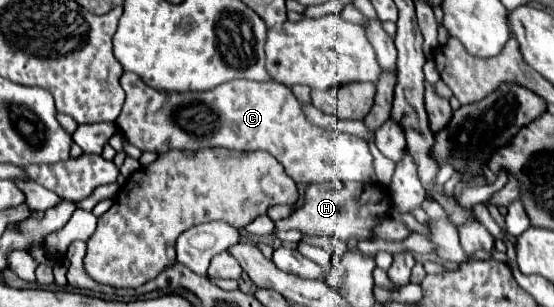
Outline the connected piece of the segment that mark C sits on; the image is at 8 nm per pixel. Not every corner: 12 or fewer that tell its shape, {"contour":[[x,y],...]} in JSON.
{"contour":[[125,72],[117,126],[147,152],[265,150],[295,182],[375,182],[361,136],[287,86],[167,94]]}

